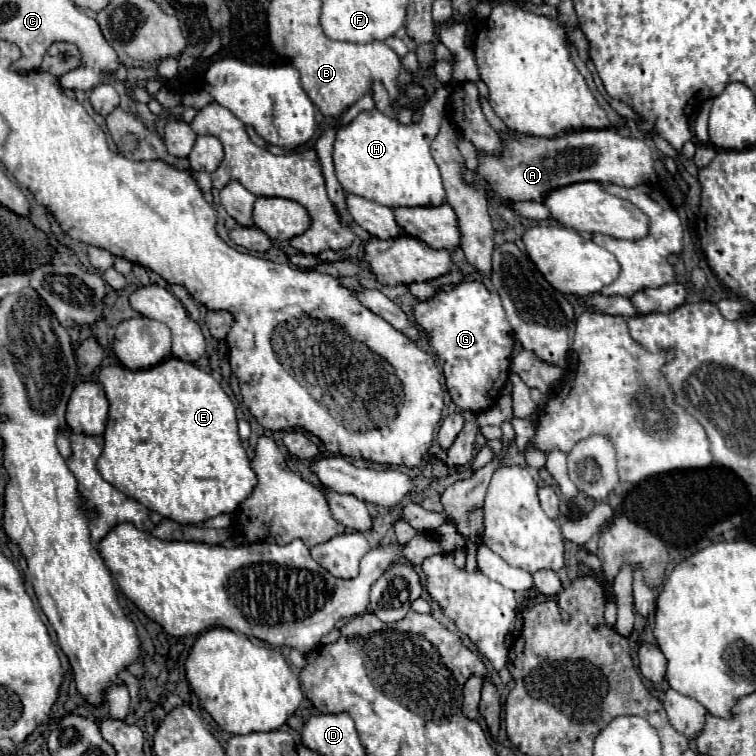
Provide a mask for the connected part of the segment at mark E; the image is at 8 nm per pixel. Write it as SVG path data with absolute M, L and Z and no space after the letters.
M167 359L155 367L131 371L127 367L101 367L99 383L109 399L109 421L105 429L105 449L97 461L97 471L115 489L135 497L151 511L181 525L205 523L221 513L233 513L245 501L257 475L237 433L235 407L213 375L181 359Z

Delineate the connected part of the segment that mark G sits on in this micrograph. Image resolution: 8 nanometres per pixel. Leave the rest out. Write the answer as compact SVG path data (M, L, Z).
M479 281L457 283L449 291L421 301L415 307L415 323L429 333L433 353L443 365L449 395L457 407L471 413L483 413L501 397L501 389L509 377L513 329L497 291L487 289Z

